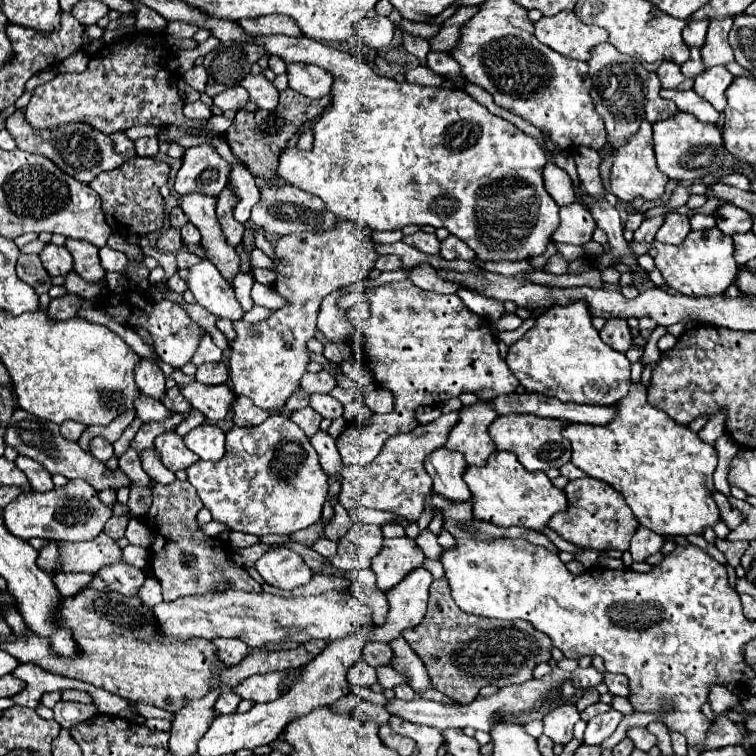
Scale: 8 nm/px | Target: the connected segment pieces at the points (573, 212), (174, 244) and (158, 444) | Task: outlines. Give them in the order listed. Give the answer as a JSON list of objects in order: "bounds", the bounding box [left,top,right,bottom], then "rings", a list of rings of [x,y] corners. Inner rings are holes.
[{"bounds":[553,203,595,245],"rings":[[[571,203],[559,209],[561,223],[557,231],[553,233],[555,243],[571,243],[571,245],[585,245],[591,241],[591,235],[595,231],[595,221],[587,209],[583,209],[581,203]]]},{"bounds":[157,229,183,253],"rings":[[[169,229],[169,231],[163,231],[161,235],[159,235],[159,239],[157,239],[157,249],[159,251],[169,251],[169,253],[177,253],[179,249],[183,247],[183,241],[181,241],[181,235],[179,235],[179,231],[177,229]]]},{"bounds":[155,431,199,473],"rings":[[[167,431],[167,433],[159,435],[155,439],[155,449],[159,451],[161,463],[173,473],[179,469],[187,469],[189,465],[199,461],[199,457],[195,457],[195,453],[191,453],[183,445],[183,439],[175,431]]]}]

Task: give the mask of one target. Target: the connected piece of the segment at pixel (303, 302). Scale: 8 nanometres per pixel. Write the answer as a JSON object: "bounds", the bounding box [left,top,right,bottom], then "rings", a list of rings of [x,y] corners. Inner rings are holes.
{"bounds":[229,219,377,411],"rings":[[[345,219],[327,233],[293,233],[279,237],[275,249],[281,263],[275,263],[279,269],[275,285],[277,293],[289,303],[263,323],[249,325],[245,321],[235,321],[237,339],[231,347],[229,365],[231,383],[237,395],[253,399],[253,403],[265,411],[279,411],[287,403],[307,371],[307,339],[317,331],[317,313],[323,297],[343,285],[365,279],[377,261],[375,245],[373,239],[361,235],[357,221]],[[251,329],[261,331],[261,337],[253,337]]]}

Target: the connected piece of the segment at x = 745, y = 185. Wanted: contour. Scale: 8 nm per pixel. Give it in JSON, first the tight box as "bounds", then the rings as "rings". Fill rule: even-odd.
{"bounds":[715,173,751,189],"rings":[[[729,173],[723,177],[717,177],[715,183],[723,183],[723,185],[731,185],[731,187],[739,187],[739,189],[751,189],[749,187],[749,179],[741,173]]]}

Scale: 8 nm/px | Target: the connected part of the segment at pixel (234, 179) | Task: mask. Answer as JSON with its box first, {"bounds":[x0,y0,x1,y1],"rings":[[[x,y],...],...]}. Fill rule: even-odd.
{"bounds":[175,135,259,223],"rings":[[[187,135],[187,137],[177,139],[175,143],[177,143],[177,145],[183,145],[183,147],[191,147],[191,145],[199,145],[201,141],[215,145],[217,151],[219,151],[223,157],[227,157],[227,161],[233,165],[229,185],[235,187],[235,193],[237,193],[237,197],[239,197],[239,203],[237,203],[235,211],[233,211],[233,215],[235,215],[235,219],[237,219],[239,223],[247,223],[253,205],[259,201],[259,189],[257,189],[257,185],[255,185],[255,177],[251,175],[251,171],[249,171],[245,165],[241,165],[241,163],[237,161],[237,157],[231,153],[229,145],[227,145],[223,139],[209,139],[209,137]]]}

